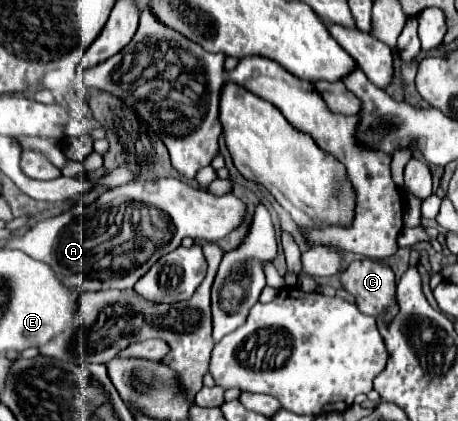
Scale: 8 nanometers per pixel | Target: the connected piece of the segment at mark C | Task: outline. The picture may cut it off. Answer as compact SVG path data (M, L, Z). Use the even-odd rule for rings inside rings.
M362 259L354 261L342 273L342 285L356 297L356 305L362 313L378 317L382 309L392 309L396 295L394 271L384 261Z

